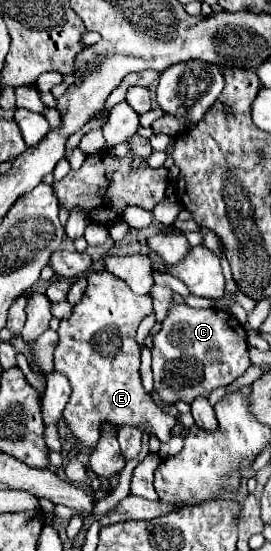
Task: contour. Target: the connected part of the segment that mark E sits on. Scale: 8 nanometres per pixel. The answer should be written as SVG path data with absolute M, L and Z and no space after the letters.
M105 270L87 274L87 282L81 302L73 308L71 318L61 320L57 330L59 344L55 350L55 370L65 374L71 382L71 398L63 410L67 426L73 436L87 446L97 444L103 422L111 422L113 426L131 424L143 432L155 434L159 442L169 442L171 430L181 426L181 422L161 412L151 394L143 390L139 376L139 346L135 342L135 332L141 320L153 314L151 296L133 294L123 280Z

